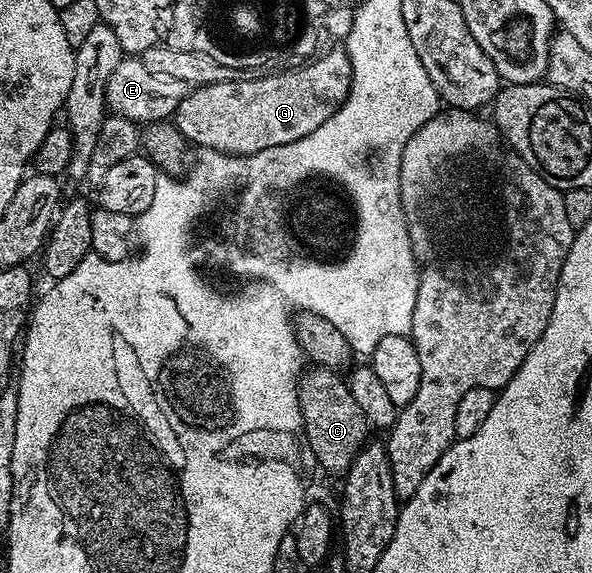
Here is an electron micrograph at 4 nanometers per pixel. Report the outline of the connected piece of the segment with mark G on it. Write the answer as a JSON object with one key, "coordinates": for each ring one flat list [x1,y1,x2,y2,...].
{"coordinates":[[319,57,288,72,276,73,275,76,258,79,230,77,225,83,193,88,188,97,180,101,176,113,172,116,172,122,191,144,196,143,199,148,208,147,230,155,256,154,272,146,300,141,300,137,308,137,308,133,320,129,320,125,324,125,324,121,332,117,332,113,341,107,350,92,351,72,341,71,340,68,333,67,325,61,325,58]]}

